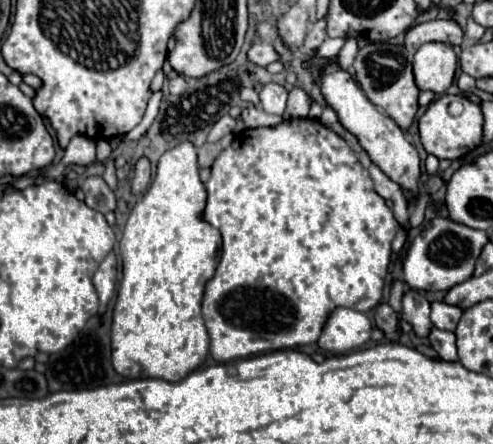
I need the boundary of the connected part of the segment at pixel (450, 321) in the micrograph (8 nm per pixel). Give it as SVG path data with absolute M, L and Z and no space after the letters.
M443 301L431 305L431 321L437 329L443 329L443 331L455 331L455 325L459 323L461 313L463 311L459 307L447 305Z

